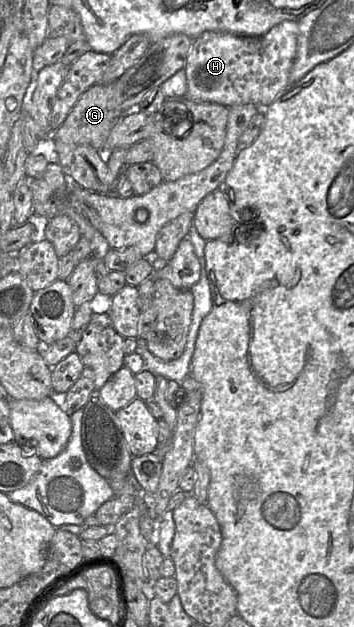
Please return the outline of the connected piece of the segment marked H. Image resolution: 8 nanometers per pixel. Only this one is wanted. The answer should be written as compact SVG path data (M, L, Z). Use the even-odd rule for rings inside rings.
M283 21L262 36L241 36L206 31L193 38L184 67L186 96L203 102L213 102L228 108L254 104L269 106L289 85L289 74L297 51L299 27L297 21Z

